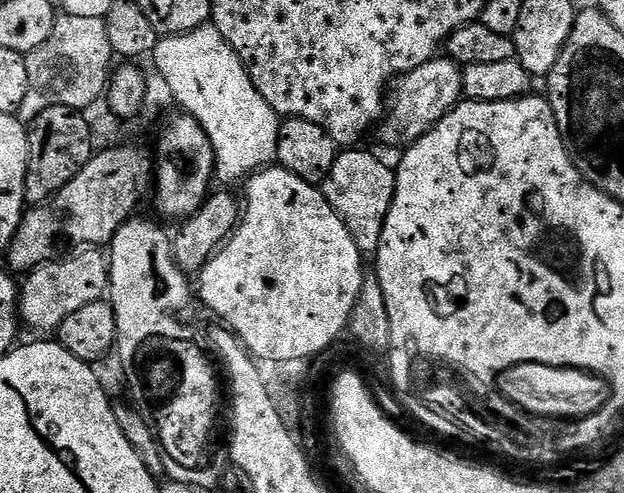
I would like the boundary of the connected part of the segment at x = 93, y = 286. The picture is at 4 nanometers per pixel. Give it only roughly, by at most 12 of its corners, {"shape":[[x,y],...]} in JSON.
{"shape":[[100,250],[42,264],[23,277],[18,316],[59,329],[105,299],[110,264]]}

